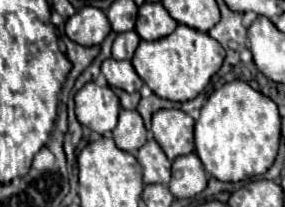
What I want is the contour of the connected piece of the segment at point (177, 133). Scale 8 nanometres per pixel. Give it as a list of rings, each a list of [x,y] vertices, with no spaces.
[[[159,110],[153,114],[153,136],[169,160],[193,152],[193,118],[183,110]]]

